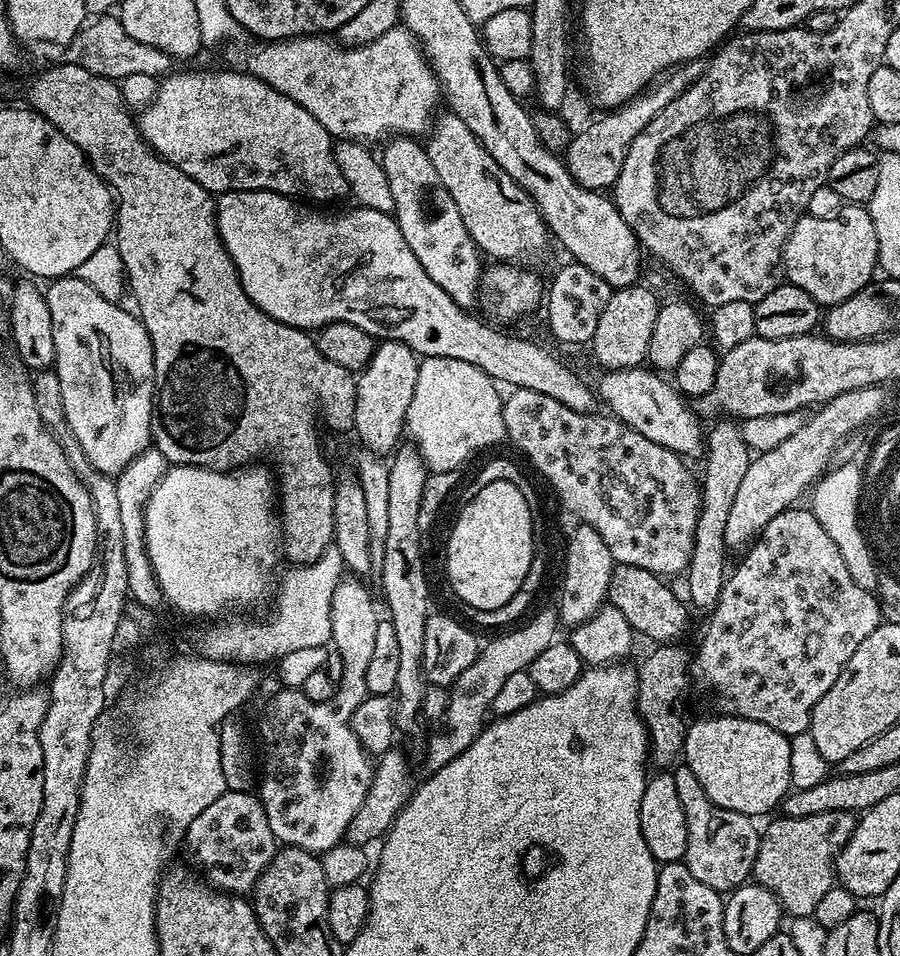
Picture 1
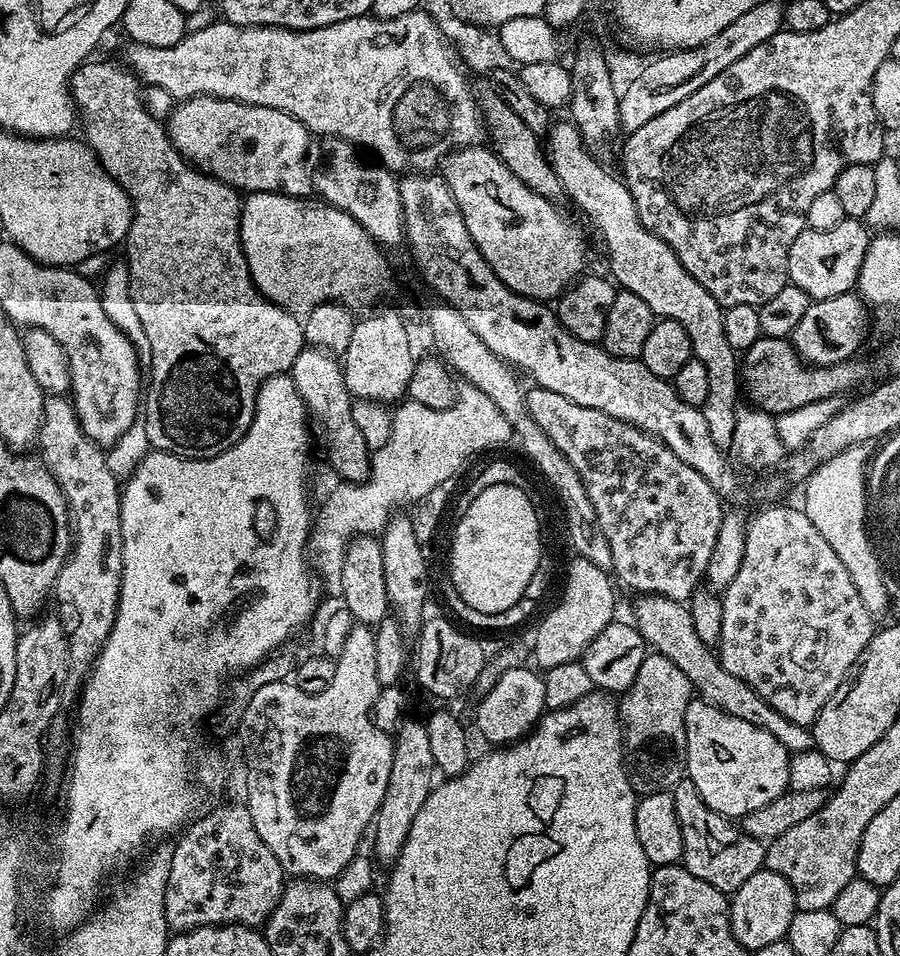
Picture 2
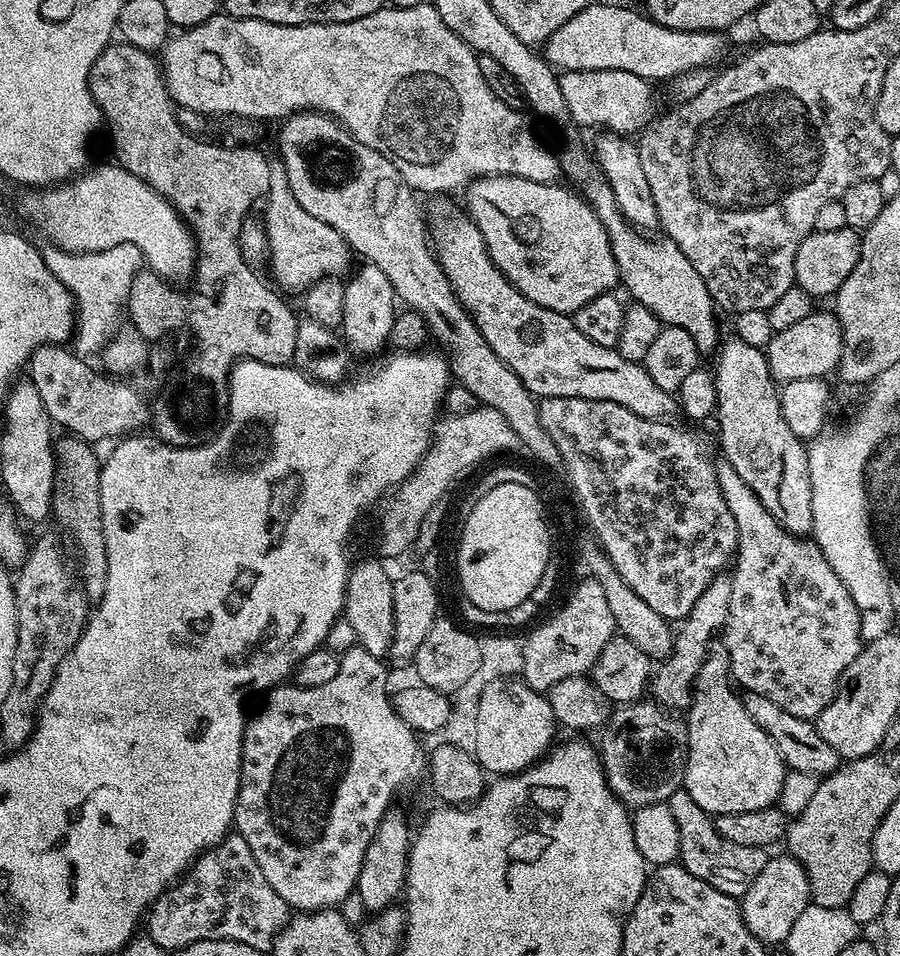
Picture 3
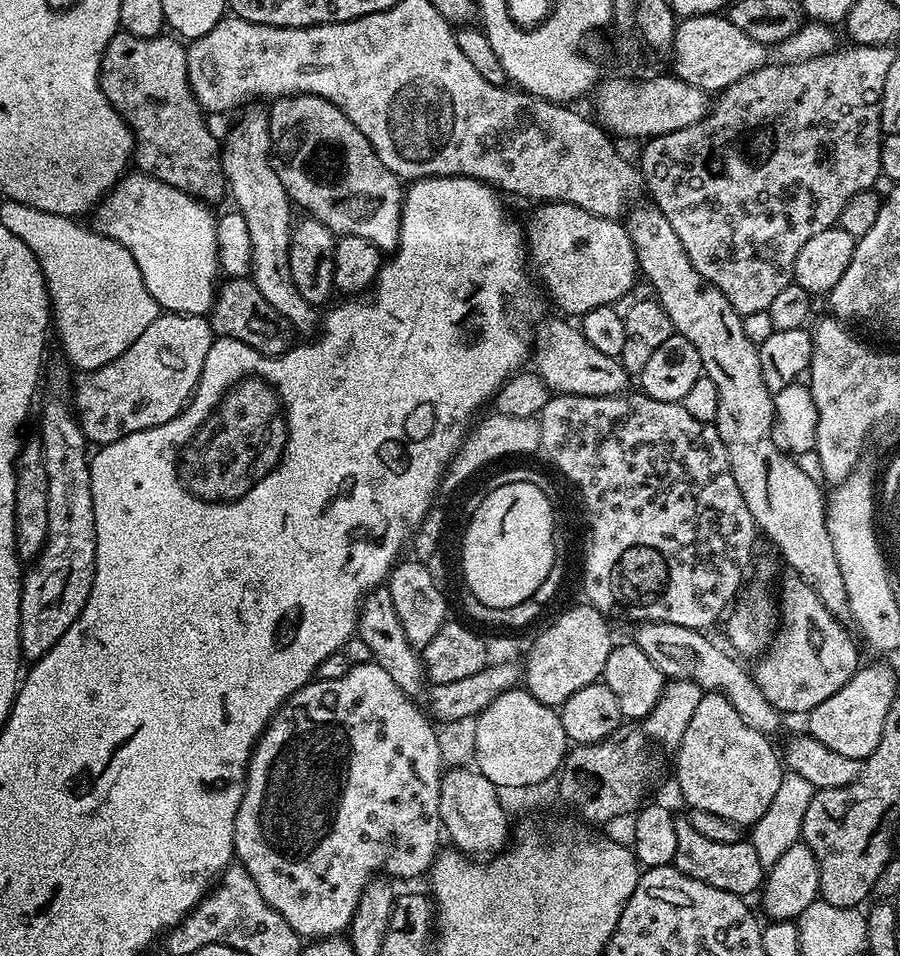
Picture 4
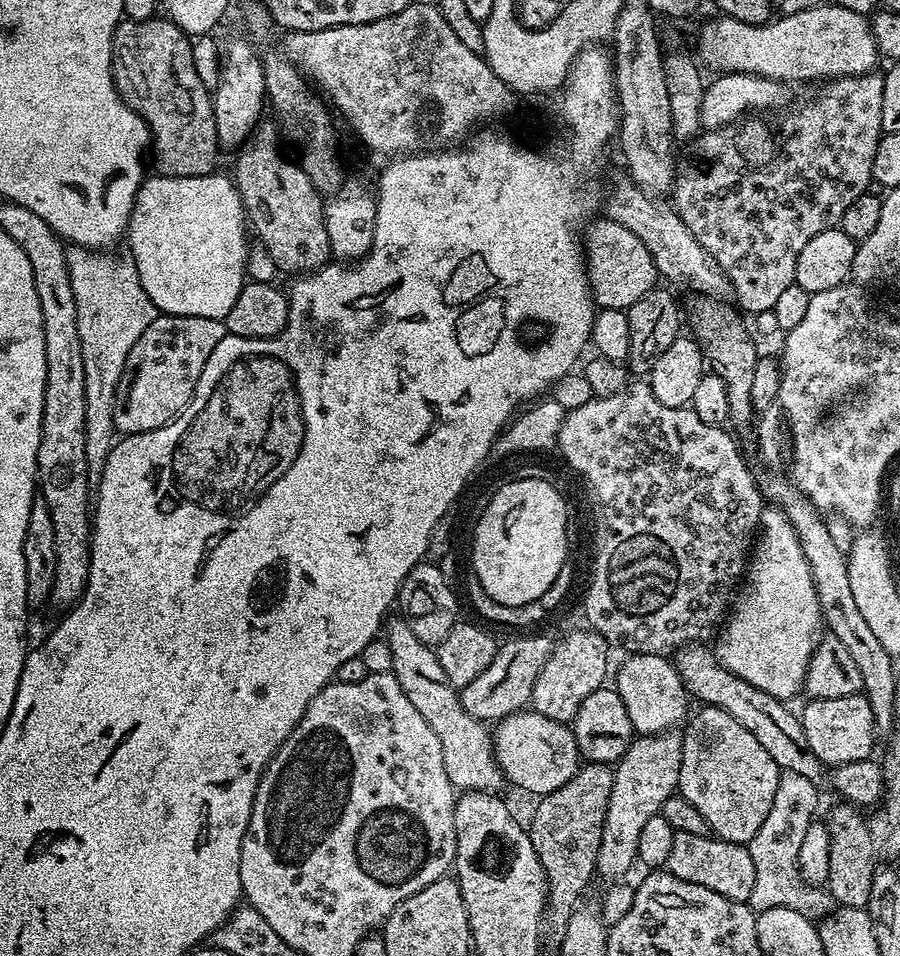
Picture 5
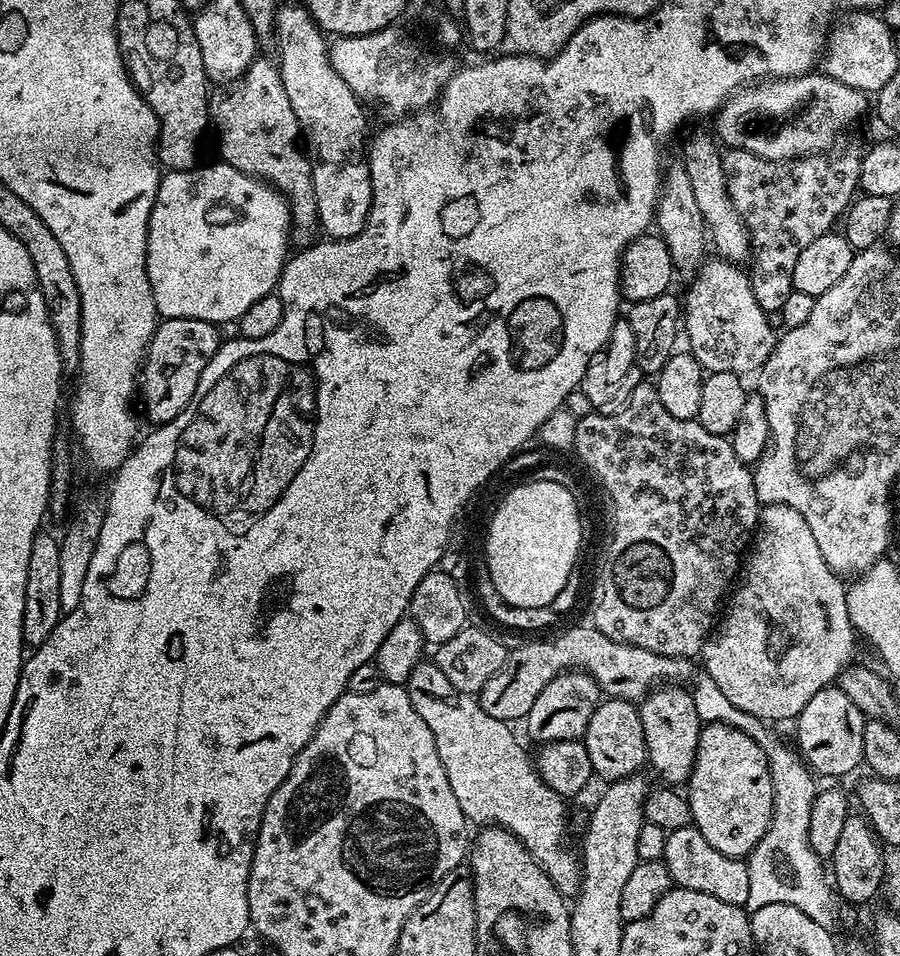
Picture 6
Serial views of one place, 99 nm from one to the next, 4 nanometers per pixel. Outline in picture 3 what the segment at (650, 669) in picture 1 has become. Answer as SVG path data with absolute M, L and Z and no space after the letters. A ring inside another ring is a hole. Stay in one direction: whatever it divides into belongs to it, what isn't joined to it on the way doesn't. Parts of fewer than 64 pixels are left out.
M641 698L631 704L619 705L608 717L608 723L604 725L599 733L600 744L598 743L598 751L600 753L600 765L604 768L604 777L608 783L608 789L612 791L629 809L635 810L642 806L650 806L651 804L663 804L670 798L670 794L674 794L679 788L684 787L684 771L686 770L686 762L688 761L688 726L683 719L680 720L679 715L673 714L671 711L665 710L659 704L648 698Z

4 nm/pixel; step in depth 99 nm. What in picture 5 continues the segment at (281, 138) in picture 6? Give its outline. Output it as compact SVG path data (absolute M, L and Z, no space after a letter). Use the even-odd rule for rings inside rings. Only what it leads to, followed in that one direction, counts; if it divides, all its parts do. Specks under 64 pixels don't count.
M264 122L257 127L256 131L239 145L235 153L236 165L230 171L240 200L244 203L244 215L251 231L260 239L262 247L268 251L268 256L284 272L296 272L292 274L307 274L315 272L317 268L324 267L329 263L332 251L330 250L330 238L326 238L326 222L324 221L325 197L316 189L314 182L301 170L295 159L287 160L280 153L276 145L278 132L271 123Z

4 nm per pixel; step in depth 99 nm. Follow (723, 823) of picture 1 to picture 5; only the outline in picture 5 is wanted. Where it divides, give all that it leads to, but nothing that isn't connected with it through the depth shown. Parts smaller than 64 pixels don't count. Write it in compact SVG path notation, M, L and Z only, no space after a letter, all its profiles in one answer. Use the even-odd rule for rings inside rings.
M676 832L666 868L673 876L682 878L682 882L694 882L694 886L706 886L706 890L714 890L714 894L722 894L722 898L730 898L734 902L748 904L750 894L753 893L755 866L748 847L717 840L711 834L703 836Z

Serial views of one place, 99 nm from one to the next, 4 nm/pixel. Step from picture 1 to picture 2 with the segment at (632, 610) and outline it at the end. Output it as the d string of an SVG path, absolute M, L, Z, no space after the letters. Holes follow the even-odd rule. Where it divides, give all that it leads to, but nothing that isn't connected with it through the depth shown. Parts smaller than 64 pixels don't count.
M647 594L641 595L637 600L640 601L636 604L634 623L642 634L645 645L652 652L670 658L670 662L674 662L674 666L678 666L678 670L686 674L699 699L734 718L742 718L742 722L750 722L750 726L758 726L758 730L766 730L766 734L774 734L774 738L782 742L789 754L806 752L814 748L811 731L805 725L790 722L790 718L782 718L782 714L778 714L778 710L774 710L774 706L770 706L766 698L762 698L762 694L746 686L746 682L734 678L734 674L730 674L720 665L719 655L708 649L702 638L698 638L694 630L692 609L687 603Z

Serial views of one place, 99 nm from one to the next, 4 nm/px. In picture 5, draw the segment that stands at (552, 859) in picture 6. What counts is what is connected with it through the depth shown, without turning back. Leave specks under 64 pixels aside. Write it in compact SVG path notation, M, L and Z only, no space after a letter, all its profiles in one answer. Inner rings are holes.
M403 618L397 620L389 619L386 624L386 631L383 633L383 640L390 646L390 658L392 659L392 675L398 678L398 686L410 698L410 703L418 709L418 714L430 722L430 730L438 734L438 742L442 746L442 763L446 766L446 778L450 778L452 787L466 792L491 792L497 791L499 784L505 783L503 772L500 771L496 761L496 752L492 748L493 733L486 729L485 721L476 720L466 710L460 701L460 693L446 678L446 670L442 670L442 662L438 662L436 648L433 645L422 642L414 630L410 630L408 621Z

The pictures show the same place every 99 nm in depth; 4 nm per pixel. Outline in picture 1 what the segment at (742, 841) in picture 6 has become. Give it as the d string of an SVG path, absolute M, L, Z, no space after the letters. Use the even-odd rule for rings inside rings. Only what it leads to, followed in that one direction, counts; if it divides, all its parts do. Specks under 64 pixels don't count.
M712 714L687 725L684 733L683 763L694 770L702 790L718 806L761 818L788 795L791 785L789 737L762 722L741 716Z

